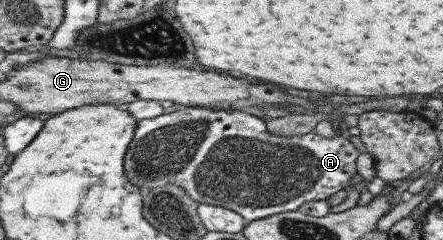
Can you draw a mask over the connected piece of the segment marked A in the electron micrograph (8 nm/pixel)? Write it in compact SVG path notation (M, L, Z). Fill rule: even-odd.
M185 107L181 111L162 114L156 118L149 118L139 121L139 125L135 130L135 138L131 142L131 148L127 152L125 161L125 169L130 180L136 183L142 190L144 188L152 189L156 186L164 186L166 182L181 186L187 190L187 194L200 204L208 204L223 207L242 215L246 222L259 221L262 218L275 217L276 214L290 213L299 211L305 204L312 201L323 201L330 198L336 192L344 190L350 186L352 176L358 172L356 170L356 158L360 156L360 152L356 150L356 146L349 139L340 135L330 138L320 136L320 134L306 133L304 135L284 137L276 136L268 132L266 128L266 120L252 113L249 110L216 110L206 107Z

